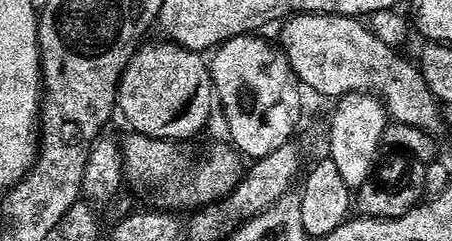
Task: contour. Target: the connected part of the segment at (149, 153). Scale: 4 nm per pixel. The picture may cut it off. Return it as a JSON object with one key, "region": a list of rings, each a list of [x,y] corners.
{"region":[[[137,133],[127,134],[127,139],[121,140],[122,148],[122,173],[125,182],[130,183],[130,187],[138,195],[143,195],[148,202],[151,203],[151,208],[154,209],[178,209],[174,207],[190,207],[189,209],[197,209],[207,206],[215,201],[225,200],[226,196],[234,190],[242,181],[244,168],[243,156],[239,154],[233,146],[214,147],[198,164],[195,165],[188,156],[182,155],[182,151],[177,142],[169,139],[150,139],[146,135]]]}

